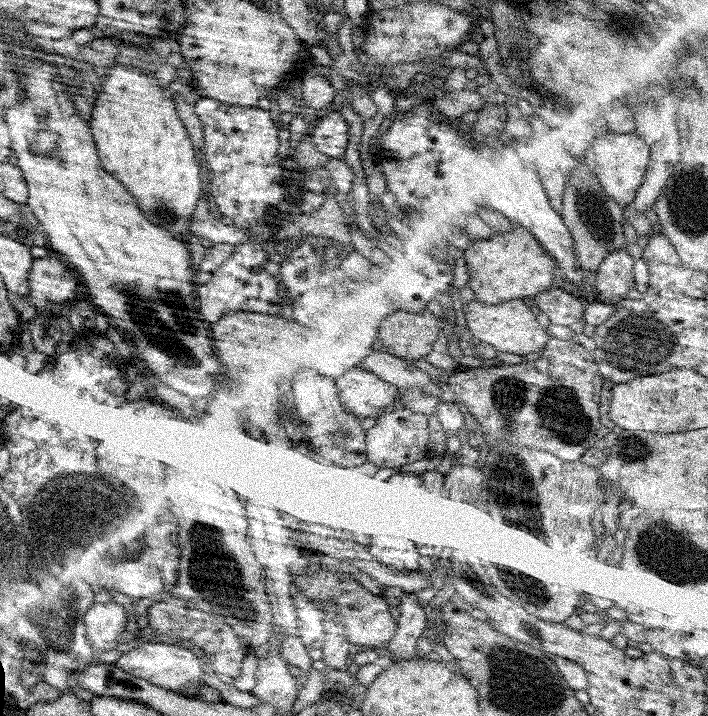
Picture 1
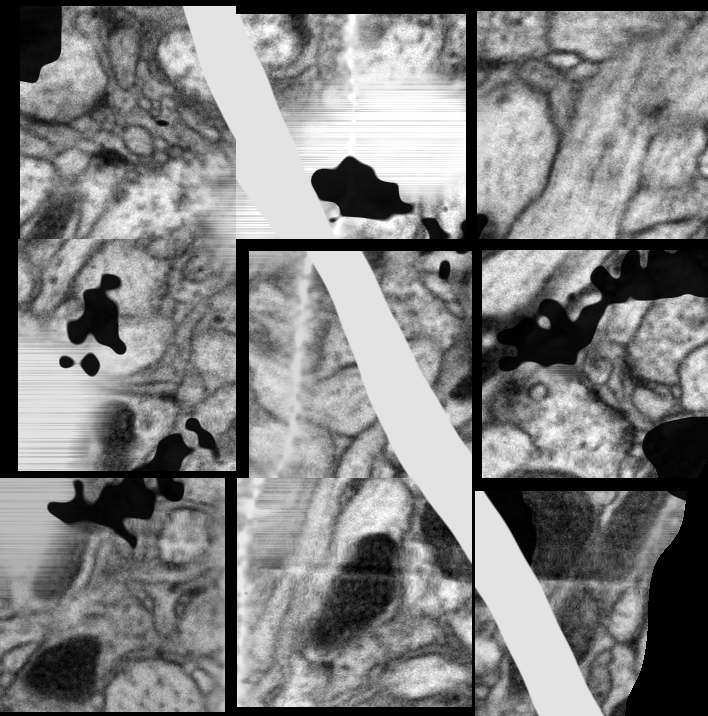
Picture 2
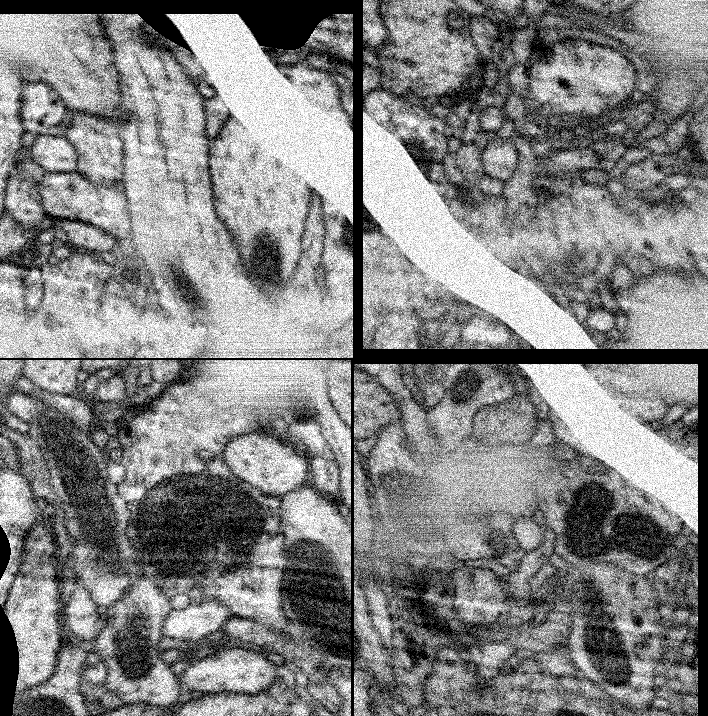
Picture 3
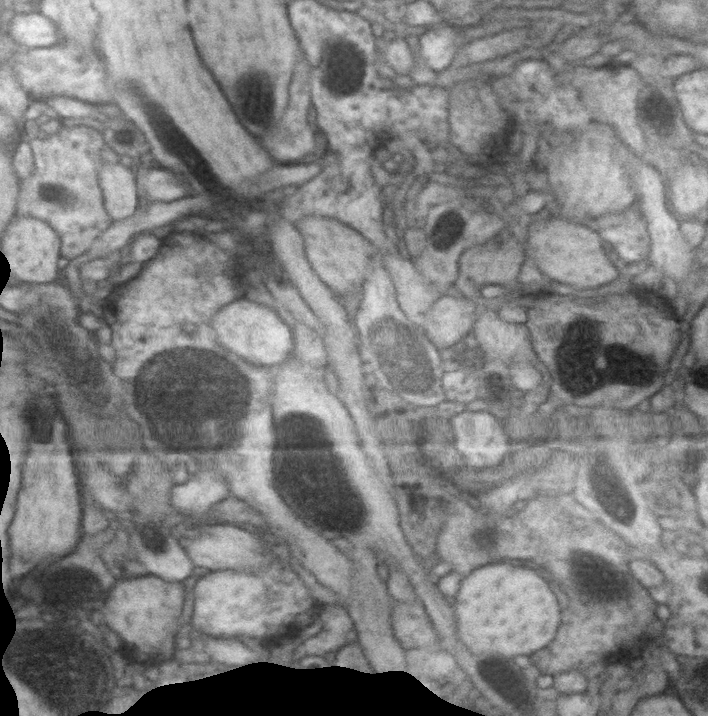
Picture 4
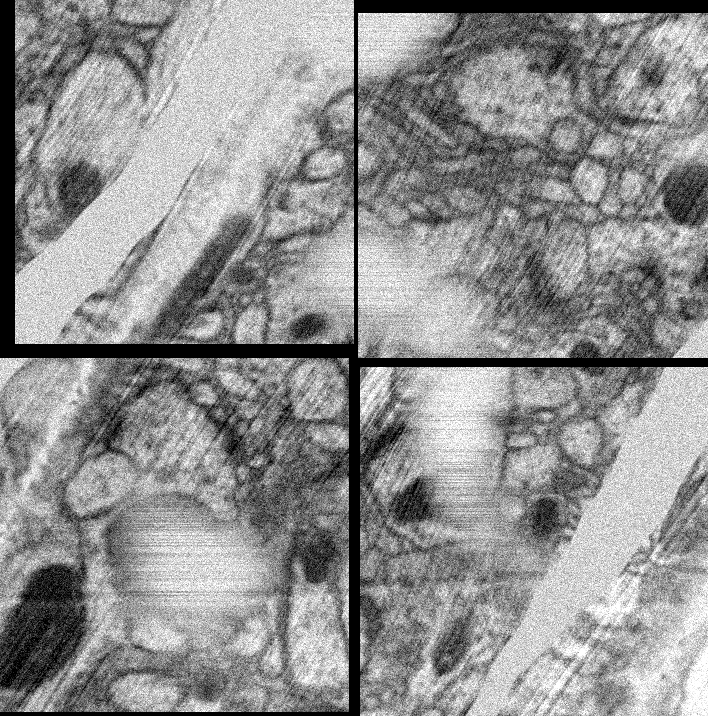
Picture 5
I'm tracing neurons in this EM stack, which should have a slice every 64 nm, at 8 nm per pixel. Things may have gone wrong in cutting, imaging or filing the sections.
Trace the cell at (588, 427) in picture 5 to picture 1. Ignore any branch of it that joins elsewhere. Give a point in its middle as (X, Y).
(365, 395)

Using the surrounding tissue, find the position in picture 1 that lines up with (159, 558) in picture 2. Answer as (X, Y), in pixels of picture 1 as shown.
(417, 566)

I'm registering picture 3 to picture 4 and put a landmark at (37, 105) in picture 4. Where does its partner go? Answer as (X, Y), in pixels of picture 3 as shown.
(52, 229)

